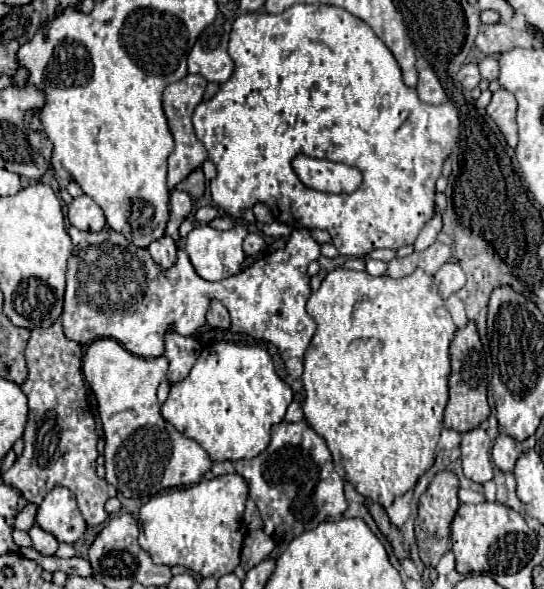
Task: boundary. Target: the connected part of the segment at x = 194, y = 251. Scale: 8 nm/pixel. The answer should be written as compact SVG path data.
M237 223L235 228L227 230L227 232L221 232L221 230L215 230L211 228L209 224L201 224L201 226L195 226L187 238L185 238L185 252L195 268L195 272L205 278L205 280L223 280L223 278L229 278L233 274L237 274L241 270L241 264L245 260L245 254L243 254L243 238L249 234L247 226L243 223Z

